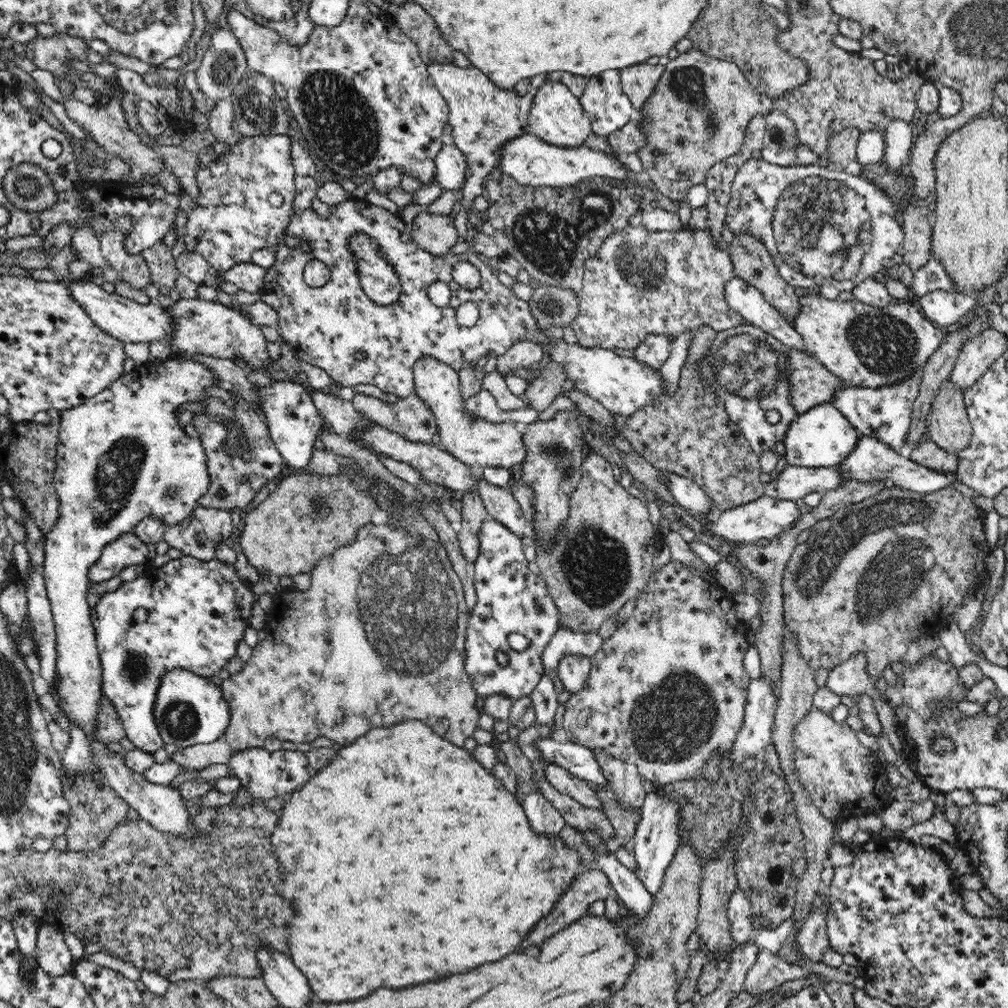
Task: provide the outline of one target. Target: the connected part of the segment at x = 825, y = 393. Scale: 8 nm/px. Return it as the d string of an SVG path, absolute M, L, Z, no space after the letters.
M789 349L785 372L791 386L791 405L802 414L813 406L830 403L840 387L850 387L810 353Z

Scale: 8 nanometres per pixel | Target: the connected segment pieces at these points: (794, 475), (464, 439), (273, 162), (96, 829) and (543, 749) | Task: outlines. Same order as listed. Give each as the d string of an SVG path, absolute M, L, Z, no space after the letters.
M787 465L776 480L765 484L764 494L778 500L796 501L810 492L821 494L842 485L840 466L810 469Z
M422 356L414 365L415 393L428 405L437 422L436 440L454 458L467 464L470 469L506 468L514 471L522 464L526 449L520 433L512 422L489 423L484 418L472 419L460 393L460 376L441 360Z
M287 134L244 137L238 142L231 142L229 150L218 156L215 161L209 162L207 166L206 164L198 162L195 166L195 175L198 189L200 189L200 196L198 196L198 200L196 200L196 208L194 208L190 216L188 216L188 222L186 226L184 226L184 230L182 230L182 234L178 236L178 239L184 241L185 250L187 252L204 256L210 267L213 267L217 272L223 274L238 264L249 263L252 259L252 254L255 252L254 250L269 249L270 251L274 251L274 248L278 245L288 245L292 247L292 245L296 243L297 239L295 237L285 234L286 228L291 224L291 219L295 216L295 211L293 209L297 192L295 187L294 167L291 163L291 140L292 138Z
M60 768L60 779L63 782L64 795L69 803L69 822L66 828L67 848L72 852L96 852L106 842L108 834L116 824L126 821L129 806L112 787L105 785L100 789L91 774L71 780Z
M540 738L536 742L536 749L550 763L569 770L588 784L610 789L595 754L590 749L569 741L560 744L553 738Z

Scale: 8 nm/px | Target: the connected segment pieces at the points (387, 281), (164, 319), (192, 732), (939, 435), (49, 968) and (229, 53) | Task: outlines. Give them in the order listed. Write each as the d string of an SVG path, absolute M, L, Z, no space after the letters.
M354 234L349 246L356 255L362 290L370 300L380 305L391 305L400 296L402 285L395 269L366 234Z
M88 278L76 279L75 281L68 280L65 283L71 290L72 298L79 302L98 329L124 344L150 344L150 342L159 340L172 342L172 338L174 338L174 323L168 308L162 307L156 301L148 304L136 302L131 298L118 295L110 287L86 280Z
M182 669L168 670L162 675L154 717L158 733L166 745L174 744L179 749L216 742L228 728L230 714L221 688L212 684L209 678Z
M948 378L934 396L929 414L931 440L952 454L968 448L973 433L963 392Z
M45 924L37 930L36 959L50 976L60 976L73 970L72 954L63 932L52 925Z
M217 29L211 34L208 49L202 58L200 67L195 71L197 88L204 93L206 98L216 101L230 98L234 94L236 84L248 75L247 68L245 52L231 29Z

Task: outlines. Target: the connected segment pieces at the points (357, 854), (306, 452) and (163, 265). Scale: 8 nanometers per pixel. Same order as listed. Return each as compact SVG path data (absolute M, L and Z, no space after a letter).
M405 720L401 723L396 723L394 726L388 728L370 729L370 732L365 736L356 739L355 744L351 746L343 747L334 754L334 758L330 760L328 766L324 766L319 771L312 774L310 780L304 783L299 789L291 793L284 804L282 814L278 816L278 822L271 834L271 845L275 850L282 866L284 866L284 872L282 872L282 878L284 878L284 886L282 886L282 894L284 898L288 898L294 906L294 916L292 916L292 922L288 924L288 945L290 955L293 963L302 970L302 974L310 980L310 988L312 992L318 996L318 998L324 998L324 1000L330 1000L330 1002L350 1002L350 1000L358 1000L358 998L364 998L368 994L372 994L374 990L378 988L406 988L406 986L414 986L414 984L422 984L422 982L432 982L432 980L440 980L440 978L446 978L450 974L466 974L468 970L474 970L476 966L480 964L490 964L490 962L496 962L508 954L514 952L514 948L524 940L524 936L528 934L528 930L534 928L534 924L544 918L544 914L548 914L556 904L556 901L562 896L565 890L573 883L574 871L581 864L580 855L577 853L575 847L570 849L564 845L559 836L547 836L547 834L538 834L535 830L531 829L529 820L527 819L526 812L523 805L518 804L514 794L508 792L502 781L496 778L493 773L484 768L480 764L476 757L463 749L462 747L452 746L450 742L446 742L444 738L436 736L433 730L423 723L422 721Z
M275 376L275 381L269 387L255 387L260 395L260 405L266 418L266 424L285 464L294 469L306 469L314 448L320 447L318 434L322 430L325 417L318 412L311 399L310 389L305 383L292 381L291 379Z
M163 241L151 246L141 254L151 273L151 280L158 286L173 288L180 275L175 259Z

